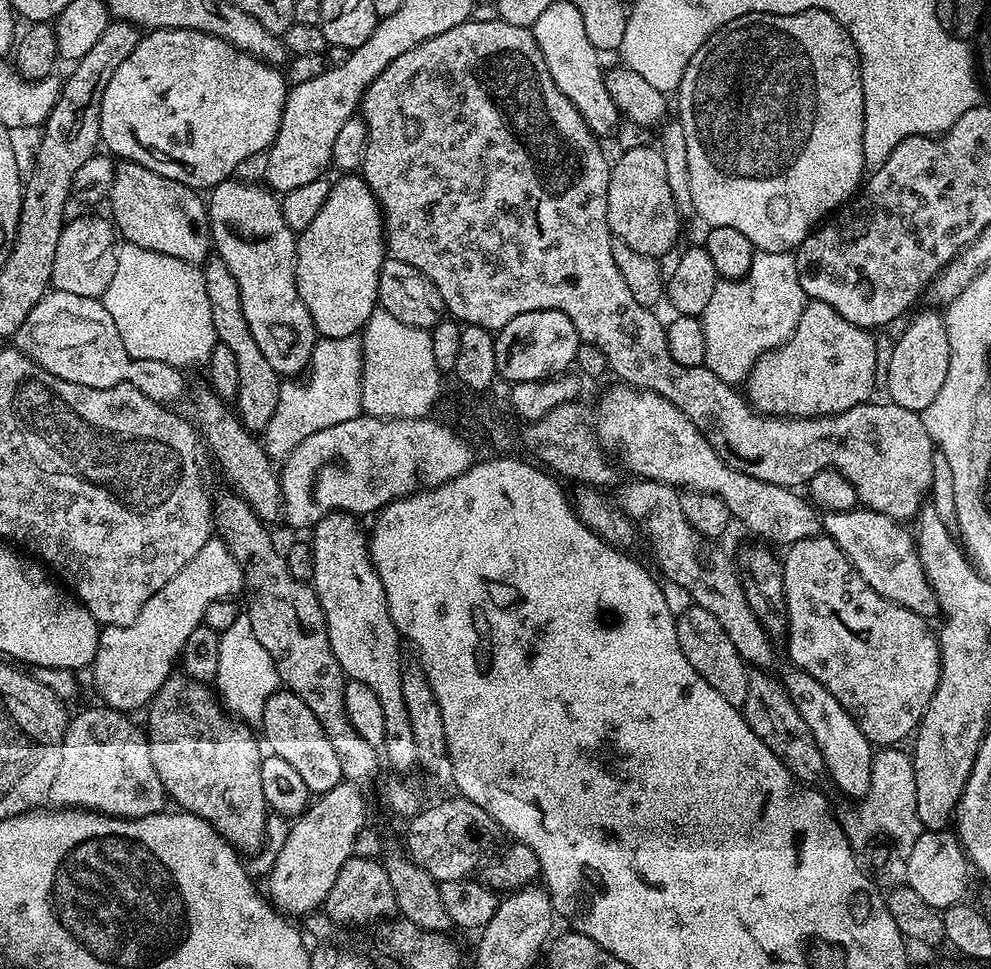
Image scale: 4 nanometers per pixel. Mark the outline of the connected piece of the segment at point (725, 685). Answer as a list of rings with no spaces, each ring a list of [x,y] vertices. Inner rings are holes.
[[[693,606],[686,610],[681,616],[676,617],[676,629],[678,630],[678,646],[682,646],[682,654],[686,654],[686,662],[730,702],[730,706],[743,709],[746,702],[746,686],[748,685],[749,665],[734,650],[734,642],[730,642],[730,637],[726,635],[726,630],[714,618],[714,614],[709,614],[707,610]]]

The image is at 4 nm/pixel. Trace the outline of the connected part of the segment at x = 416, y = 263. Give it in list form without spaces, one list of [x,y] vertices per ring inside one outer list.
[[[470,18],[450,30],[446,34],[438,34],[410,50],[406,54],[398,54],[378,78],[364,91],[364,99],[360,101],[359,111],[365,122],[368,123],[368,145],[364,161],[360,163],[359,171],[364,181],[370,186],[374,198],[380,203],[380,211],[384,213],[384,243],[386,252],[391,259],[398,262],[406,262],[414,266],[414,270],[422,270],[430,282],[442,294],[444,306],[449,317],[455,318],[464,324],[482,326],[489,330],[505,328],[518,314],[530,314],[542,310],[558,310],[574,322],[574,330],[585,344],[598,346],[602,354],[606,354],[608,372],[616,375],[617,381],[631,386],[637,390],[653,392],[678,406],[694,426],[714,446],[714,450],[721,459],[730,467],[751,478],[760,479],[762,482],[773,483],[774,486],[786,487],[793,490],[807,485],[810,478],[819,472],[829,470],[842,474],[850,482],[850,486],[856,488],[857,501],[863,507],[874,510],[878,514],[886,514],[892,520],[901,522],[911,521],[919,516],[920,509],[926,503],[932,486],[932,453],[934,445],[930,434],[924,425],[924,417],[914,410],[906,410],[906,406],[898,406],[891,402],[876,404],[869,402],[859,404],[845,412],[839,412],[833,416],[797,416],[785,418],[782,416],[765,416],[756,411],[743,395],[736,393],[733,385],[726,383],[718,374],[714,374],[703,364],[698,366],[678,366],[674,358],[670,358],[670,350],[666,342],[666,328],[655,315],[655,311],[638,306],[638,298],[626,286],[622,274],[618,270],[618,262],[614,262],[614,239],[608,215],[606,214],[606,202],[608,201],[608,183],[610,182],[610,160],[604,157],[600,149],[601,141],[586,126],[582,114],[558,90],[554,78],[550,78],[550,70],[546,70],[546,58],[542,58],[542,50],[538,50],[536,39],[531,28],[522,26],[510,26],[510,22],[493,18],[493,20],[476,20]]]

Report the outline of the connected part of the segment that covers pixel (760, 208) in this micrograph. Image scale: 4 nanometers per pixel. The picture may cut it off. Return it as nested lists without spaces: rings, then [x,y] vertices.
[[[806,10],[798,14],[751,12],[742,18],[726,22],[690,58],[686,74],[678,89],[680,113],[678,119],[686,134],[686,159],[690,161],[690,198],[693,213],[705,220],[708,228],[730,226],[746,234],[757,252],[792,252],[829,214],[835,213],[852,199],[866,176],[862,158],[862,130],[864,129],[864,95],[860,77],[860,56],[856,53],[850,34],[830,14],[822,10]]]

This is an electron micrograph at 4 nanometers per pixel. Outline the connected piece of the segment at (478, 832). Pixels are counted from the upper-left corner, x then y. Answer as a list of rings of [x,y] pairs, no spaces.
[[[459,794],[453,797],[453,800],[440,800],[428,809],[417,811],[407,821],[408,855],[438,882],[471,877],[493,855],[492,847],[502,836],[502,829],[492,821],[490,814],[486,814],[486,810],[474,806],[474,802]]]

